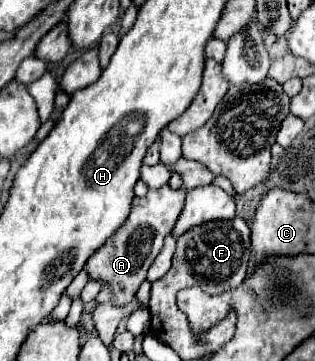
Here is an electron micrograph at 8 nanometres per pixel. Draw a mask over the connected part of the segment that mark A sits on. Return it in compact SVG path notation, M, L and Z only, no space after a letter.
M165 183L159 189L149 189L145 197L135 197L131 205L131 213L125 219L125 223L101 245L89 259L87 259L87 271L89 277L101 279L101 283L109 283L113 287L113 305L125 305L133 299L139 285L145 281L145 275L163 249L165 237L173 231L177 217L181 215L181 209L185 205L185 187L171 189L169 183Z

